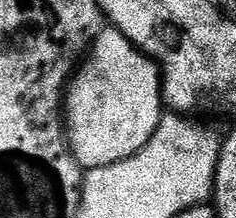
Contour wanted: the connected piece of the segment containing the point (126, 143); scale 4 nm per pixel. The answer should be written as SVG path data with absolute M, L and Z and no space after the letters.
M104 28L64 94L64 129L74 159L83 171L128 160L152 140L163 113L158 63L136 49L120 31Z

